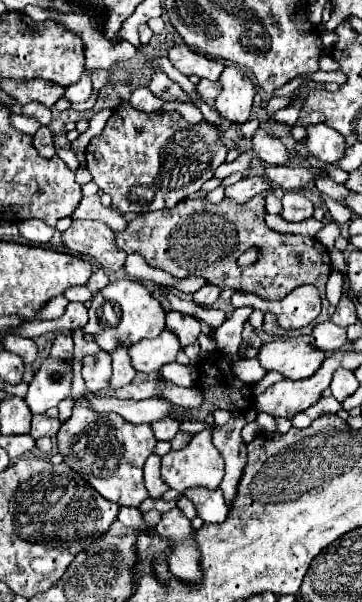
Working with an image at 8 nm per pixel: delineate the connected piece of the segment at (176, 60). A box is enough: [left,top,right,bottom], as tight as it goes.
[169,44,225,80]

